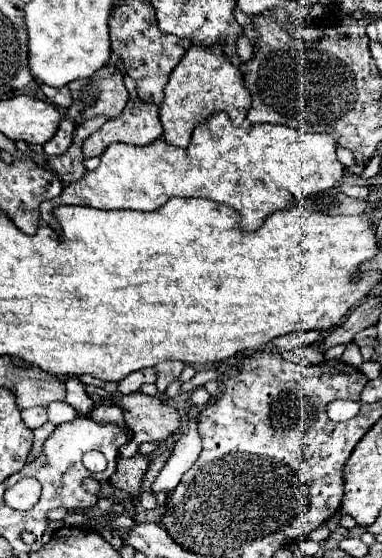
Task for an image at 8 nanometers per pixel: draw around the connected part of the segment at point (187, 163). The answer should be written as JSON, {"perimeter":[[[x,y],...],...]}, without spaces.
{"perimeter":[[[214,113],[194,129],[192,141],[186,149],[174,147],[162,139],[156,139],[146,147],[134,147],[126,143],[108,145],[108,149],[100,155],[100,165],[94,171],[86,171],[86,175],[80,181],[64,185],[58,197],[44,201],[40,205],[40,217],[52,229],[56,229],[56,217],[52,215],[52,211],[58,205],[148,212],[156,207],[162,207],[170,197],[204,197],[234,207],[242,215],[240,227],[244,231],[256,231],[262,227],[262,221],[268,215],[288,207],[294,201],[301,202],[314,193],[334,187],[336,183],[342,181],[342,177],[344,167],[336,159],[336,143],[326,133],[304,133],[286,125],[270,125],[270,123],[234,127],[226,113]]]}

